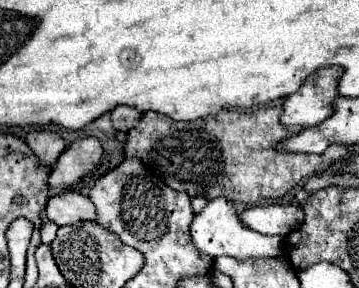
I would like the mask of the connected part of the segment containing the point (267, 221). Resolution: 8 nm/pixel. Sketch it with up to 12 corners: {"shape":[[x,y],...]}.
{"shape":[[292,204],[254,206],[238,214],[246,228],[288,236],[302,224]]}

